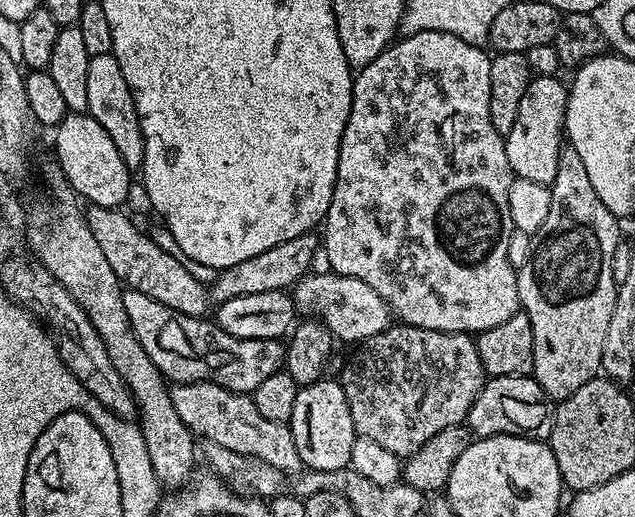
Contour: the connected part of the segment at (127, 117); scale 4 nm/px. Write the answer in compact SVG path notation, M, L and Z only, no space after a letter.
M114 53L105 56L93 56L89 60L87 73L87 96L89 108L87 113L101 128L105 128L109 140L113 140L121 160L132 170L138 171L145 160L145 140L129 84L125 84L125 75L121 73L121 64L117 64Z

